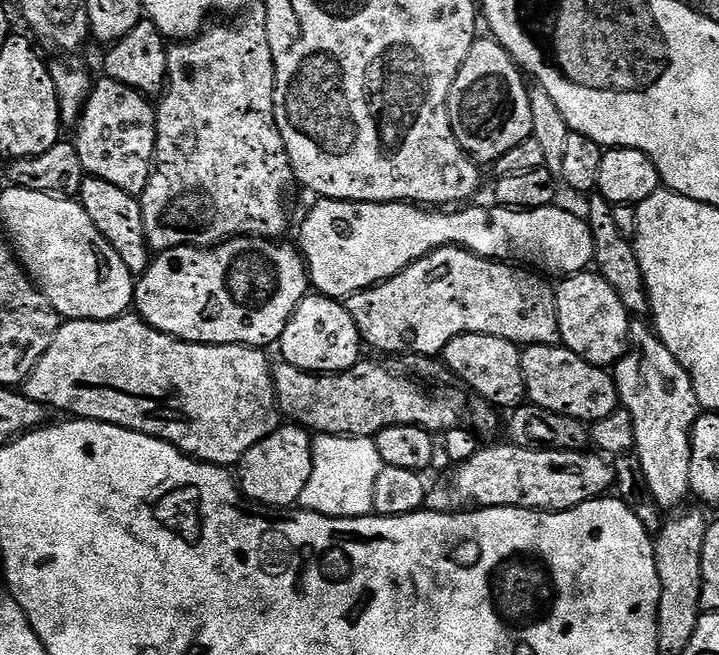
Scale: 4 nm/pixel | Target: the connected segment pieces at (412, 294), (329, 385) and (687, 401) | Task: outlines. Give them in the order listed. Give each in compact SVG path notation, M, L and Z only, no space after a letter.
M449 246L435 248L421 260L415 260L397 276L382 281L353 296L347 297L346 307L350 318L358 326L363 343L380 352L412 352L413 357L436 358L444 347L463 332L494 334L510 342L527 346L530 344L560 344L560 327L556 309L556 288L548 285L543 275L502 260L487 260L465 248Z
M283 362L272 369L281 413L301 428L325 436L371 436L394 426L418 426L433 434L461 427L463 398L427 392L419 379L391 372L384 364L361 362L345 372L304 372Z
M636 318L629 323L628 349L614 366L614 379L620 395L620 407L627 410L634 422L634 454L638 462L642 462L646 486L650 486L650 494L654 494L660 509L679 509L679 504L689 499L692 491L690 438L694 422L700 417L702 409L698 394L694 394L690 374L686 374L678 358L666 350L659 336L644 322Z

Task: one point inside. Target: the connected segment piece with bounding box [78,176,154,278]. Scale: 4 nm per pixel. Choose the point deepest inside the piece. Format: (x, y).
(118, 216)

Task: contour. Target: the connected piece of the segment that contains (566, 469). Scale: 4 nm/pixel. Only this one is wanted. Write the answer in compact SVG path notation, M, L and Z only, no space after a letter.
M511 442L503 443L496 444L493 448L481 447L474 458L455 469L456 477L453 478L451 487L459 499L461 496L472 503L469 505L480 508L531 508L538 512L565 512L567 508L577 508L588 500L603 497L607 493L604 491L613 487L613 465L595 451L559 452L549 448L519 448Z

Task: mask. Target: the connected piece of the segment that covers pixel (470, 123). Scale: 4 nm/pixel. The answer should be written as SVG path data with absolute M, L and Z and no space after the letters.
M477 38L470 46L470 54L466 54L466 62L462 62L458 78L454 78L448 99L450 126L456 141L477 162L494 162L532 134L529 85L524 85L525 77L512 55L496 39L487 39Z

